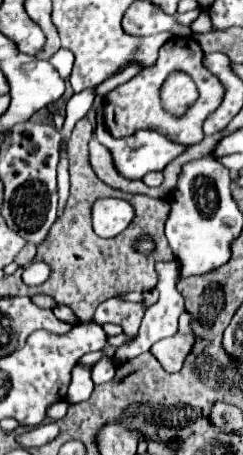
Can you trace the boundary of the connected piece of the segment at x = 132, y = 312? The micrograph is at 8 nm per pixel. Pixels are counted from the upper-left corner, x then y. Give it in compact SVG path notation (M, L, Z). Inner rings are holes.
M158 290L144 292L142 302L122 302L118 298L110 298L96 308L94 322L100 326L104 326L108 322L118 324L124 328L124 334L134 336L137 325L140 325L145 312L156 303L156 300L158 300Z

